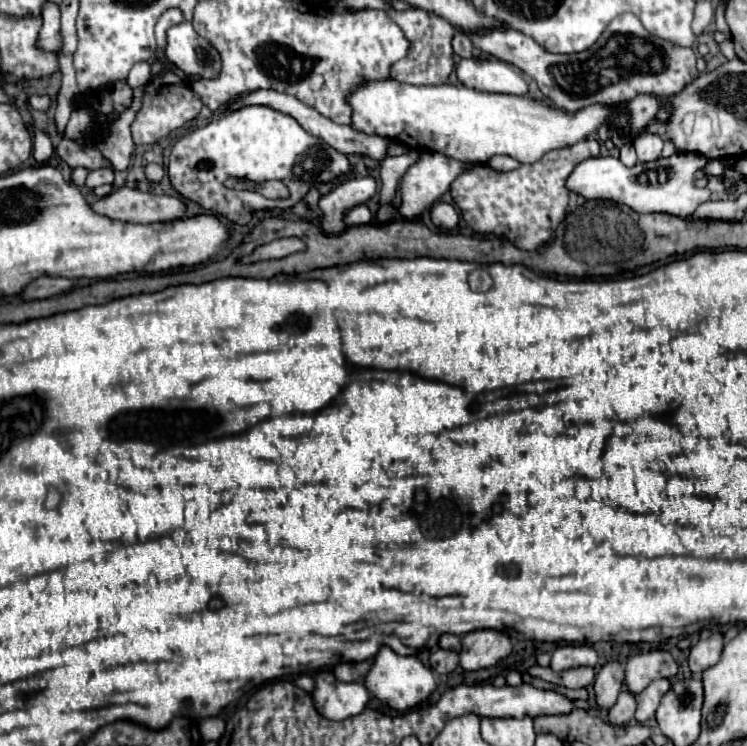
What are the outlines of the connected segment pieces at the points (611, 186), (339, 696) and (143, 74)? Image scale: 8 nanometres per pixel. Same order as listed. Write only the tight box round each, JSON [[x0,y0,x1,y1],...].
[[566,152,710,218],[314,670,368,720],[126,62,150,88]]

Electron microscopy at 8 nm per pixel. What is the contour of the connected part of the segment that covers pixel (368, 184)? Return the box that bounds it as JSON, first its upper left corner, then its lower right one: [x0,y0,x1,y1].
[320,176,376,234]

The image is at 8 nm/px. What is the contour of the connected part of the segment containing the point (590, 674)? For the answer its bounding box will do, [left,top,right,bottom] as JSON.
[560,666,594,688]

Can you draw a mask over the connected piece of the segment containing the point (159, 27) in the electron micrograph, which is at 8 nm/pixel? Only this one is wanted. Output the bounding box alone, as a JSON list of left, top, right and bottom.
[156,8,184,50]

